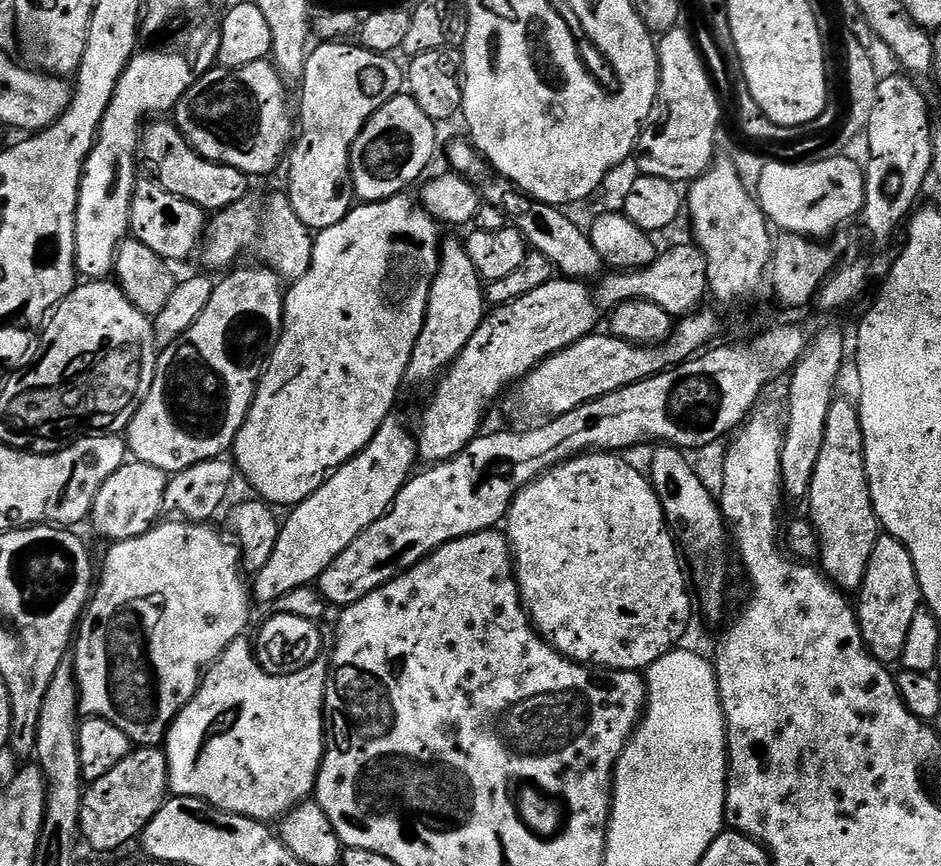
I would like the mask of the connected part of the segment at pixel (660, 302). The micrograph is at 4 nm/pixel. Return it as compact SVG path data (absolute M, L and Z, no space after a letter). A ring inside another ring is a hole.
M695 243L680 244L669 252L661 251L653 264L637 270L616 270L605 275L599 281L600 304L605 310L617 308L627 300L649 300L662 310L666 310L673 318L683 318L692 315L701 307L704 295L709 295L708 271L706 258L701 254Z

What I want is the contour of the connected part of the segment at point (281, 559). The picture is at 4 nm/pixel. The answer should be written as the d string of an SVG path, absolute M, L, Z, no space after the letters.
M396 414L387 416L372 441L353 460L348 460L336 469L323 486L314 490L314 494L310 494L310 498L295 505L289 511L292 513L288 517L286 515L283 517L278 534L278 546L274 546L270 562L266 562L266 566L262 566L262 570L254 576L256 580L254 596L257 601L260 599L262 603L272 606L277 600L290 594L290 590L315 585L320 575L330 566L330 562L334 562L334 558L338 558L338 554L342 554L342 550L346 550L346 546L350 546L350 542L354 542L358 534L362 534L371 524L378 522L378 518L382 518L392 507L396 495L408 483L417 467L415 464L418 464L417 437L413 429L411 432L406 425L400 424L398 416Z

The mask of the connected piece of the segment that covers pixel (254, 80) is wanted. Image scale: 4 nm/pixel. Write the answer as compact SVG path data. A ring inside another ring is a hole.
M266 59L259 60L258 62L250 62L250 66L238 66L237 68L222 68L216 66L213 68L213 72L206 73L201 80L200 77L193 79L192 85L186 90L186 94L176 103L174 109L174 123L176 127L180 129L181 134L187 138L190 147L193 148L199 156L207 160L213 160L216 164L230 166L234 170L244 173L244 175L249 178L264 176L267 172L274 171L279 164L281 167L282 161L285 159L286 153L289 151L290 145L294 140L294 108L293 105L292 108L288 105L288 92L284 89L284 87L286 87L286 81L284 77L281 76L279 70L276 69L275 63L273 63L271 59Z

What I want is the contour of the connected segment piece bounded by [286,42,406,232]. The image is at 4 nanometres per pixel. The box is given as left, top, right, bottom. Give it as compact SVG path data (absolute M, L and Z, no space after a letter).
M320 42L309 51L304 64L304 79L299 81L300 108L298 104L298 135L294 140L293 151L287 157L288 189L286 195L292 204L294 214L309 230L321 232L330 226L338 226L342 218L354 207L352 190L352 147L362 134L366 122L386 102L401 95L406 88L406 72L391 55L382 52L371 52L370 49L353 42Z

